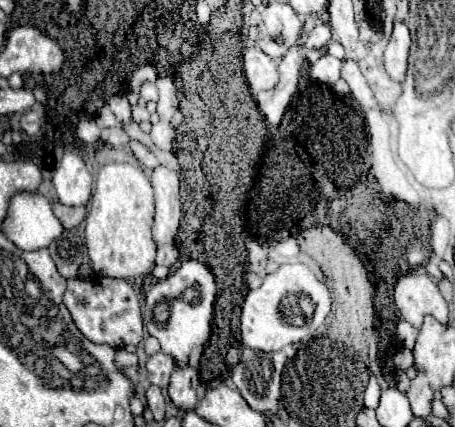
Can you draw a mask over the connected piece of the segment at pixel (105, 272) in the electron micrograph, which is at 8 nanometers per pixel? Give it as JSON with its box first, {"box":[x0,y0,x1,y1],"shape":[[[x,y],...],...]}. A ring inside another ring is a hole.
{"box":[85,164,155,280],"shape":[[[105,164],[95,180],[95,190],[91,196],[91,208],[85,218],[85,244],[89,258],[93,262],[93,272],[97,276],[111,276],[111,278],[123,278],[123,280],[135,280],[151,272],[155,264],[155,242],[151,236],[153,226],[153,188],[149,182],[149,176],[143,172],[143,168],[135,164]]]}

